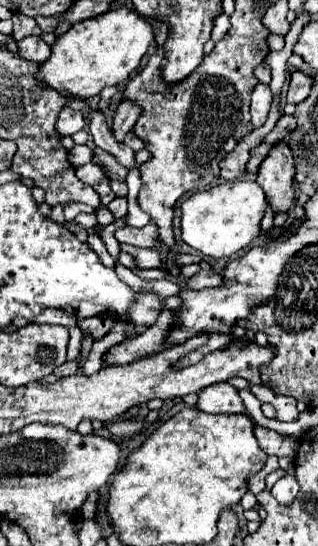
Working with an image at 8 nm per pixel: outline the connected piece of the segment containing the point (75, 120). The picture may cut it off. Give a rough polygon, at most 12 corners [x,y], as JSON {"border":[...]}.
{"border":[[70,107],[60,111],[56,133],[60,137],[72,137],[84,129],[80,111]]}

